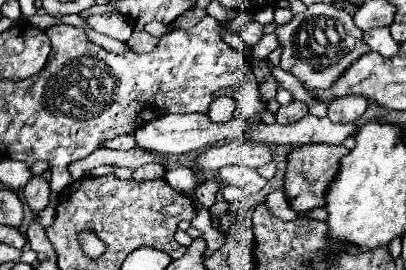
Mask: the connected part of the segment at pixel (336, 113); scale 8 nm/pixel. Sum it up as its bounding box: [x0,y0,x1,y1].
[327,95,369,123]

